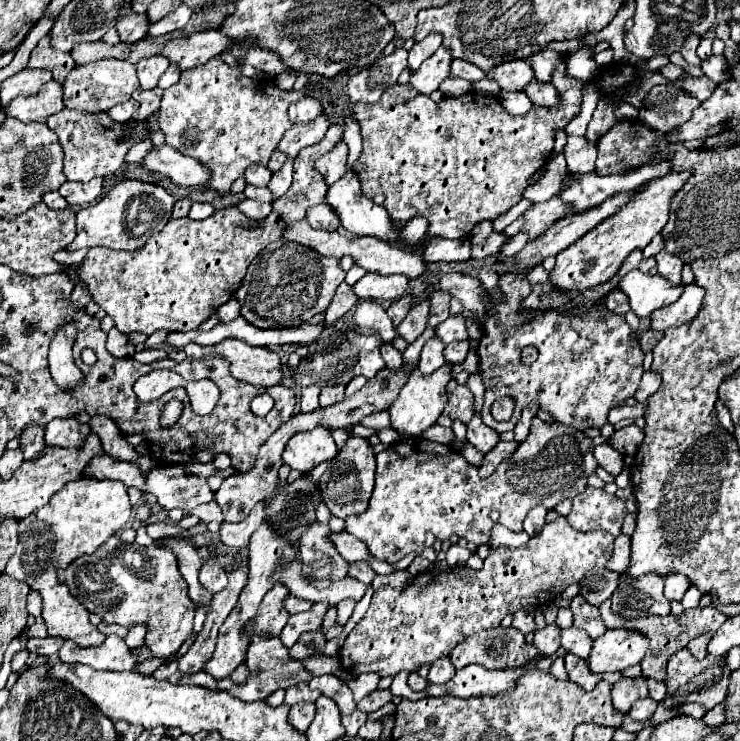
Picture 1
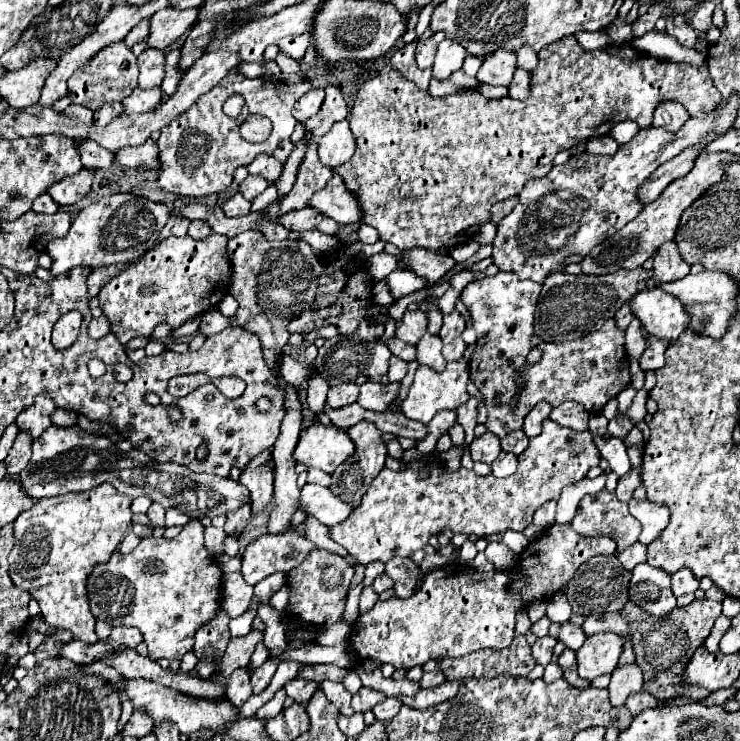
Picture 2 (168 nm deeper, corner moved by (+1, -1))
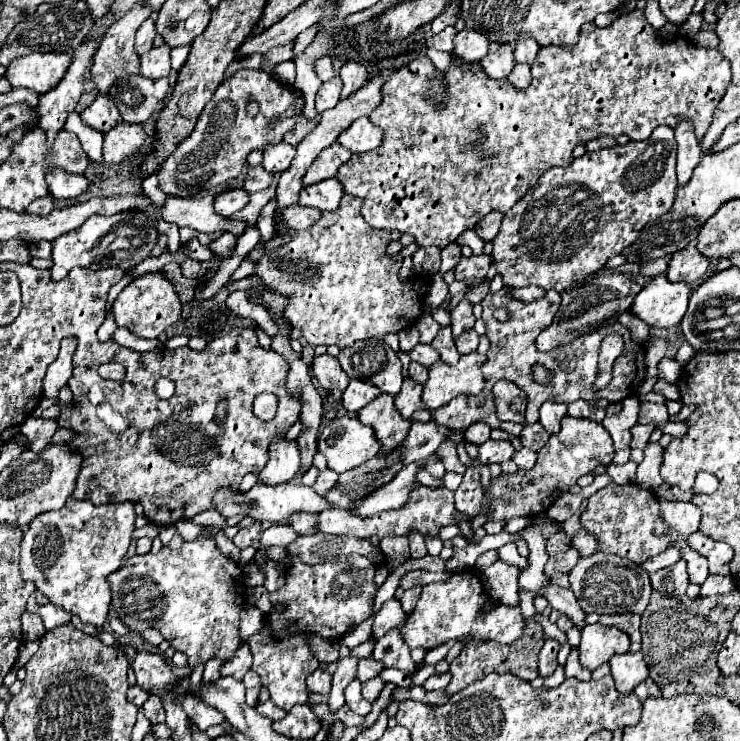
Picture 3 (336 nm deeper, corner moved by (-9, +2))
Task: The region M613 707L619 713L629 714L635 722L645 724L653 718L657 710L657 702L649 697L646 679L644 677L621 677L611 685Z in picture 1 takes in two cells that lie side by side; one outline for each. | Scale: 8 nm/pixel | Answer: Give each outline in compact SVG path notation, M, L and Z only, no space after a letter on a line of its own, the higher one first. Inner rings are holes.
M621 677L618 682L611 685L613 707L622 715L628 714L637 700L644 700L647 697L649 697L649 691L644 677Z
M647 697L644 700L637 700L637 703L633 704L628 714L635 722L645 724L645 722L649 722L653 718L653 714L657 710L657 704L651 697Z

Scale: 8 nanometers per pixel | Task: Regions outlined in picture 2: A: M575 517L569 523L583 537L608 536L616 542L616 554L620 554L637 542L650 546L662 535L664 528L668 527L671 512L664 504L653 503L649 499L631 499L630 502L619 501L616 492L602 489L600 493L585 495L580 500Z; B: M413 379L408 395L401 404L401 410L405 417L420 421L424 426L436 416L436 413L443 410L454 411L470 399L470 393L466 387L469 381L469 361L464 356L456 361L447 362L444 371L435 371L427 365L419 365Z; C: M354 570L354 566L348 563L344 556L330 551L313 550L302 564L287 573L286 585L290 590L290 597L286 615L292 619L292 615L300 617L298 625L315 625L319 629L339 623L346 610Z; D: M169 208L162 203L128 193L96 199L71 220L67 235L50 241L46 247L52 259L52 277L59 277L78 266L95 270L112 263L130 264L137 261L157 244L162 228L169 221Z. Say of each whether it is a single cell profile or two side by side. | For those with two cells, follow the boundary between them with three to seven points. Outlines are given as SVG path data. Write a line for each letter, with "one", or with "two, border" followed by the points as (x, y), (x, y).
A: two, border (627, 502), (629, 512), (641, 525), (641, 531), (638, 536), (639, 541)
B: one
C: one
D: one

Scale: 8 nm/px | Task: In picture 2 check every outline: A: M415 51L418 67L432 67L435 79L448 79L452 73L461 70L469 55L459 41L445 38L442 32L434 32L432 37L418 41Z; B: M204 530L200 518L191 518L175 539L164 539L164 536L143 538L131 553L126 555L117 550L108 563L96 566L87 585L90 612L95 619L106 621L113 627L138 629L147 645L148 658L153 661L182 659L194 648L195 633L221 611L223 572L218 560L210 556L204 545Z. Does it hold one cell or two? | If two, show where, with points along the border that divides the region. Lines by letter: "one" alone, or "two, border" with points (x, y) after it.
A: two, border (445, 38), (437, 46), (431, 66)
B: one

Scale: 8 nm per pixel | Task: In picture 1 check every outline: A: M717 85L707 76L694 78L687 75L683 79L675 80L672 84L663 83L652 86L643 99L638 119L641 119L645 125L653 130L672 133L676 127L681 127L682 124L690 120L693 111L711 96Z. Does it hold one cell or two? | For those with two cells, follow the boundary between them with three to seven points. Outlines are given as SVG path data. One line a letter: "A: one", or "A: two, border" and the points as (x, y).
A: two, border (672, 82), (687, 91), (702, 102)

